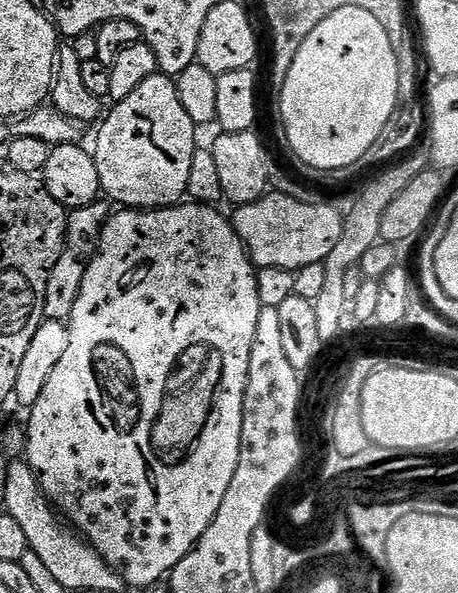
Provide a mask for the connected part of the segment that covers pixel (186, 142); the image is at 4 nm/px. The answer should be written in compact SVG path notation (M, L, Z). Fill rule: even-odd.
M160 74L147 78L132 94L127 94L127 98L116 101L112 107L113 109L110 112L108 109L107 115L100 121L97 145L92 145L91 148L93 160L99 170L102 193L114 205L117 203L117 206L124 206L129 210L171 208L182 203L187 196L191 158L195 158L195 150L199 146L199 128L191 122L187 110L183 110L183 102L179 102L176 79Z

